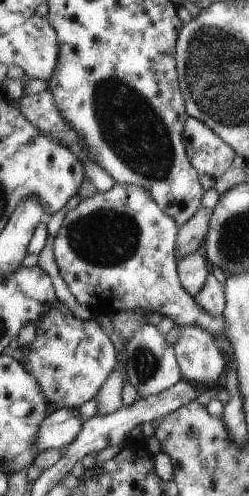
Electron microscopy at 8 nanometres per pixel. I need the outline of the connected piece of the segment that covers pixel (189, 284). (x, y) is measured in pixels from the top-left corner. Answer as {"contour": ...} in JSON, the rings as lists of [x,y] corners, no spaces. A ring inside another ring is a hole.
{"contour":[[[196,251],[178,259],[179,281],[192,297],[202,289],[205,277],[209,273],[208,261]]]}

